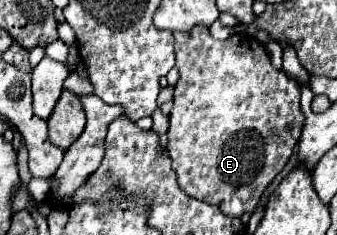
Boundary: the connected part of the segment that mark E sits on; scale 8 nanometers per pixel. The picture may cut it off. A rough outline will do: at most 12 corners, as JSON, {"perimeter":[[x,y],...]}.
{"perimeter":[[174,32],[168,154],[188,196],[254,212],[300,86],[248,34]]}

